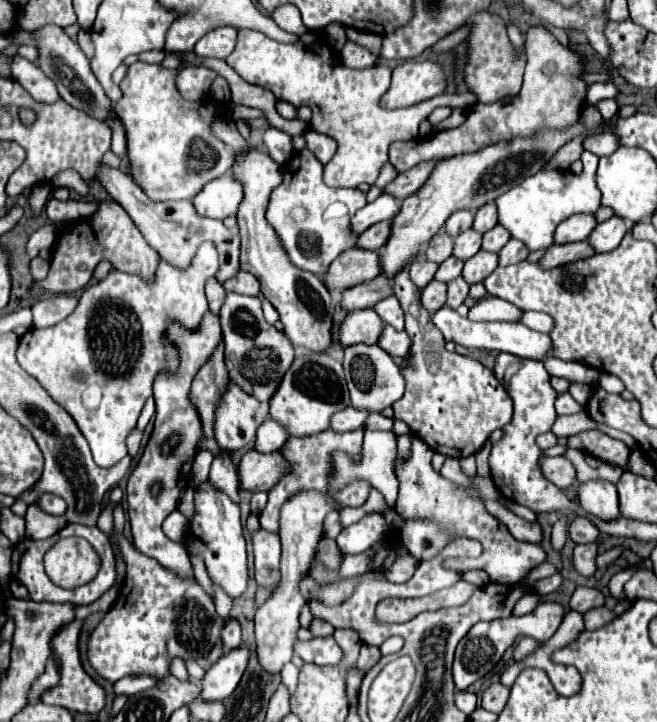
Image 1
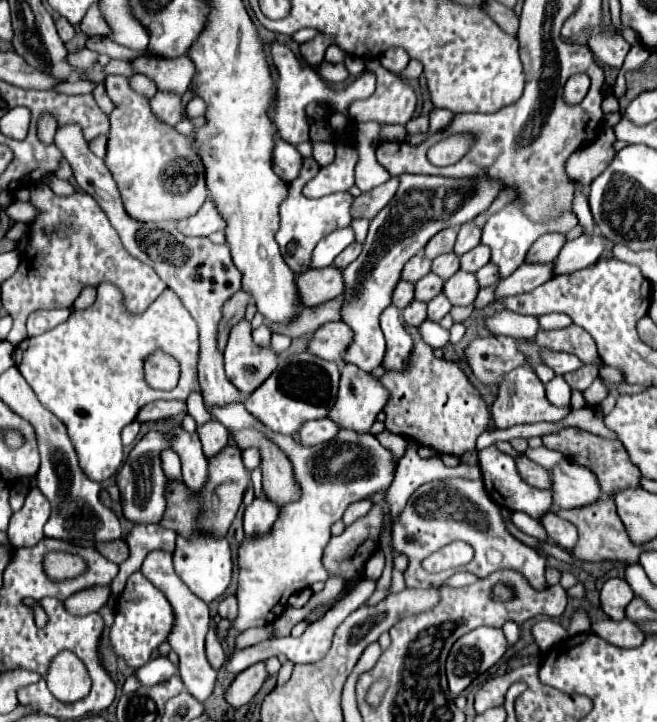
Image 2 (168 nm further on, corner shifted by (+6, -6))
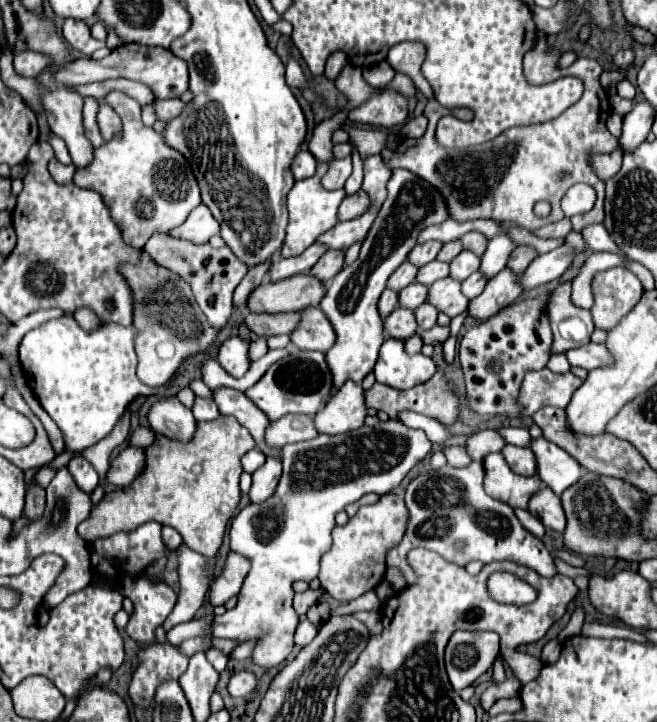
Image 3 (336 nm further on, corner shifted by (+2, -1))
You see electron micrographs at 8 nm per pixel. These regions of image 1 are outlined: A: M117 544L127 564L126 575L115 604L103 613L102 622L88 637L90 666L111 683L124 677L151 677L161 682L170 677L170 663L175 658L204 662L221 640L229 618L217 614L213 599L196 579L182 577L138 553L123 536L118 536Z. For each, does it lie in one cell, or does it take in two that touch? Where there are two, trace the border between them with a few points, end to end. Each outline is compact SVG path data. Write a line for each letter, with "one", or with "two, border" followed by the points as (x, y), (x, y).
A: one

